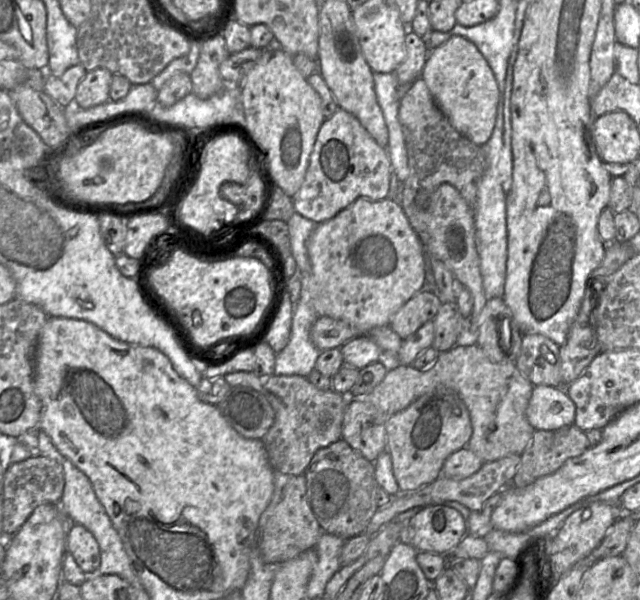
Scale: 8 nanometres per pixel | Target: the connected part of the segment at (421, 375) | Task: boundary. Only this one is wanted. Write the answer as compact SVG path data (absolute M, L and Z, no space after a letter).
M456 344L450 350L439 353L435 362L425 370L418 370L412 365L392 364L384 379L370 393L353 399L369 401L390 417L438 386L456 391L466 405L472 425L467 448L483 462L521 455L531 442L535 429L526 418L526 409L534 386L513 362L491 361L478 344Z

